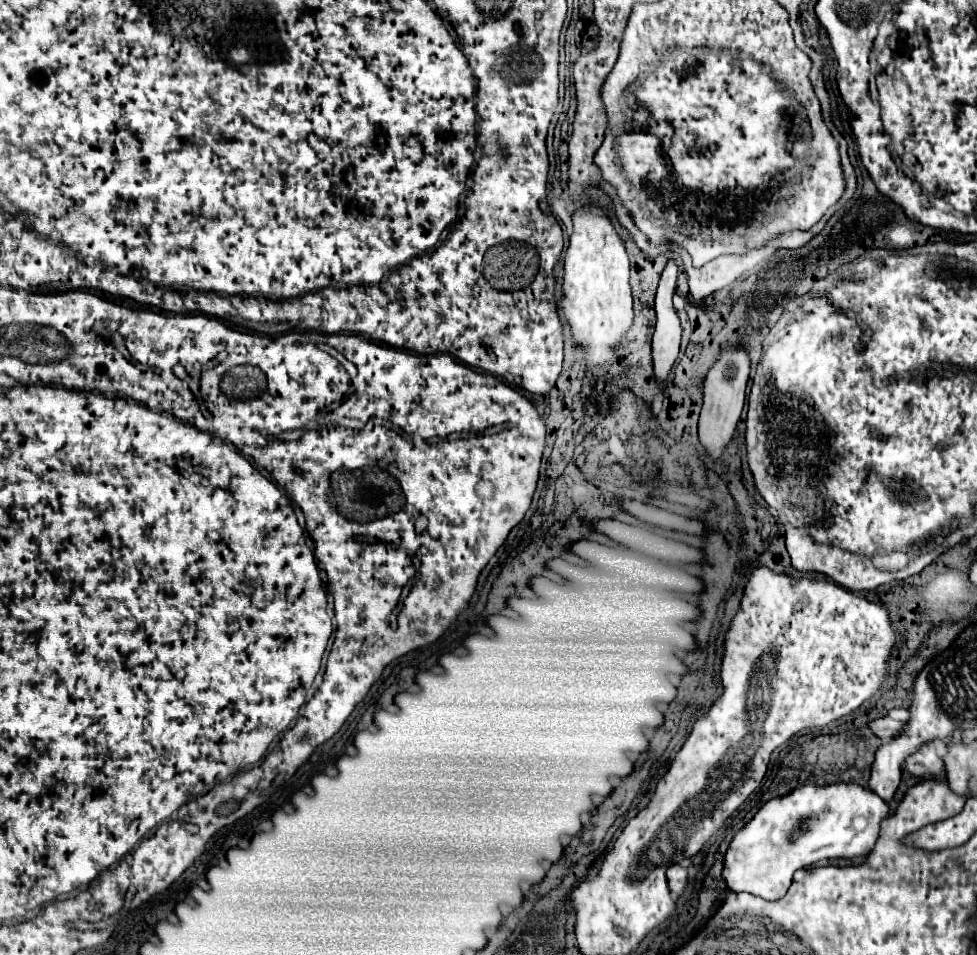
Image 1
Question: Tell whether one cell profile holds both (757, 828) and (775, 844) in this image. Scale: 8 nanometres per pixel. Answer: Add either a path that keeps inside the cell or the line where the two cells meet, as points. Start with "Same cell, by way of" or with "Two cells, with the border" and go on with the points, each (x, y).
Same cell, by way of (772, 847)

